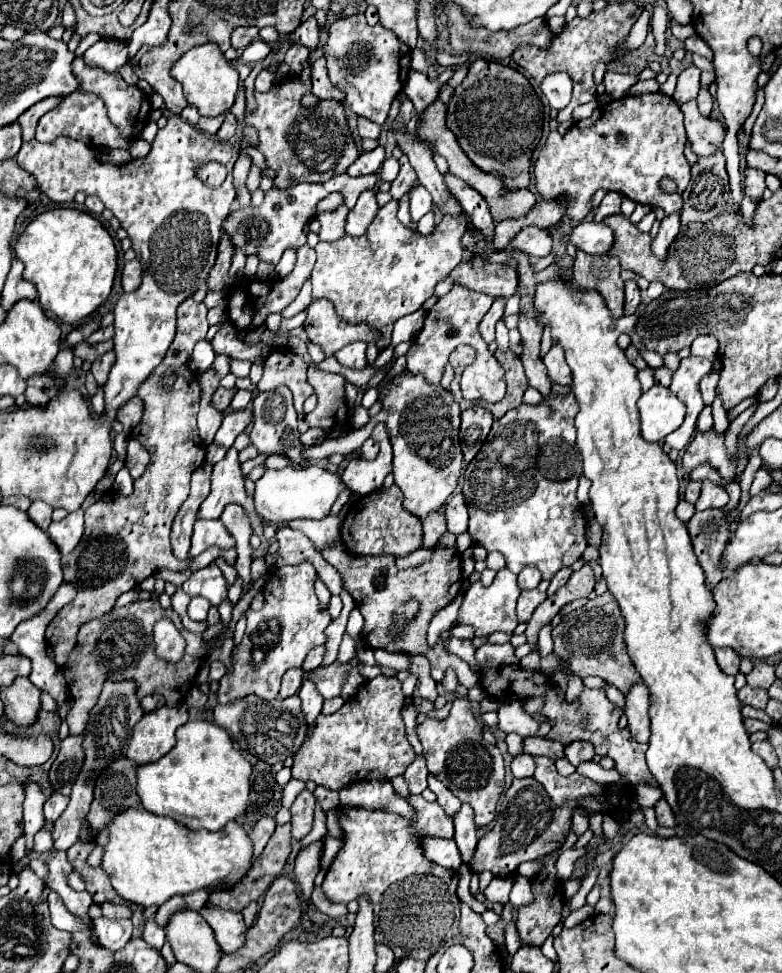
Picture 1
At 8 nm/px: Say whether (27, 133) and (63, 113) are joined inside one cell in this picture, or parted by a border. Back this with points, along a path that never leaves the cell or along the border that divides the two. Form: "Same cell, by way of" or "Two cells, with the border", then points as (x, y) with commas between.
Two cells, with the border (35, 139), (35, 131), (40, 118), (46, 112), (56, 108), (62, 102), (63, 97)

